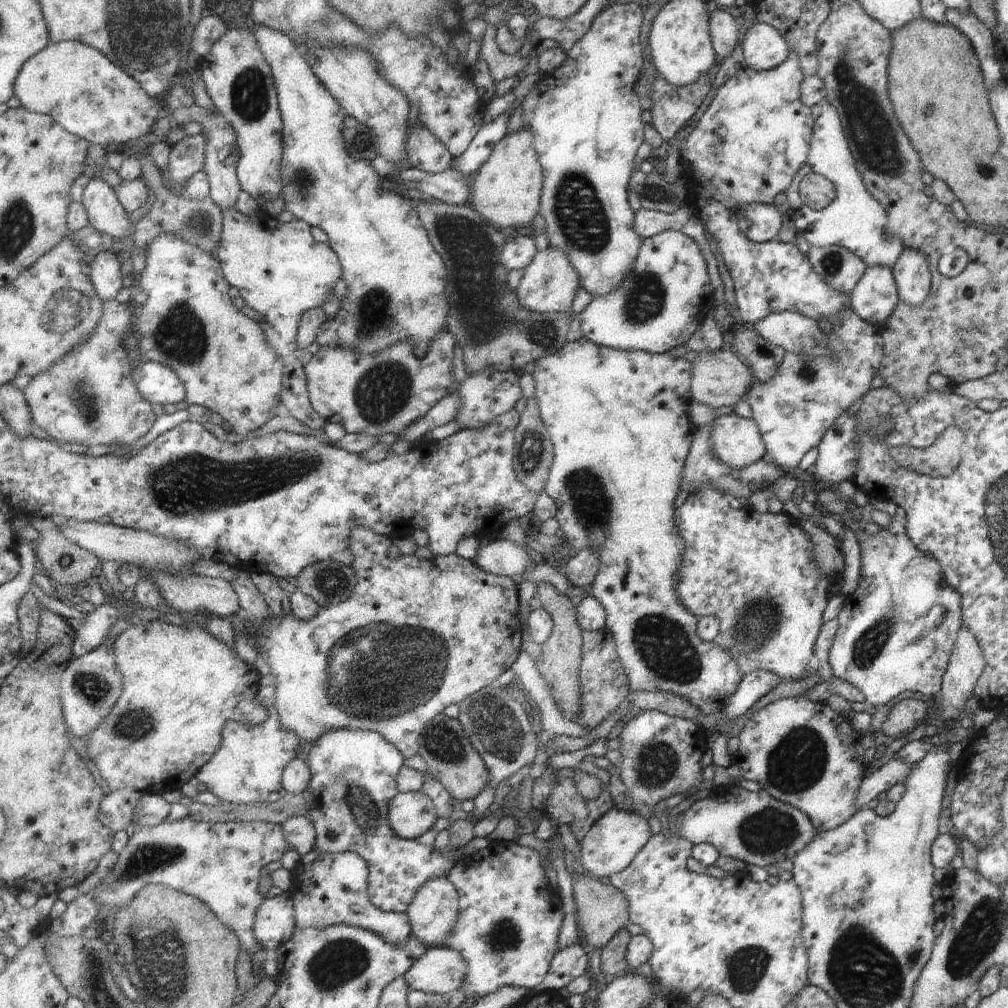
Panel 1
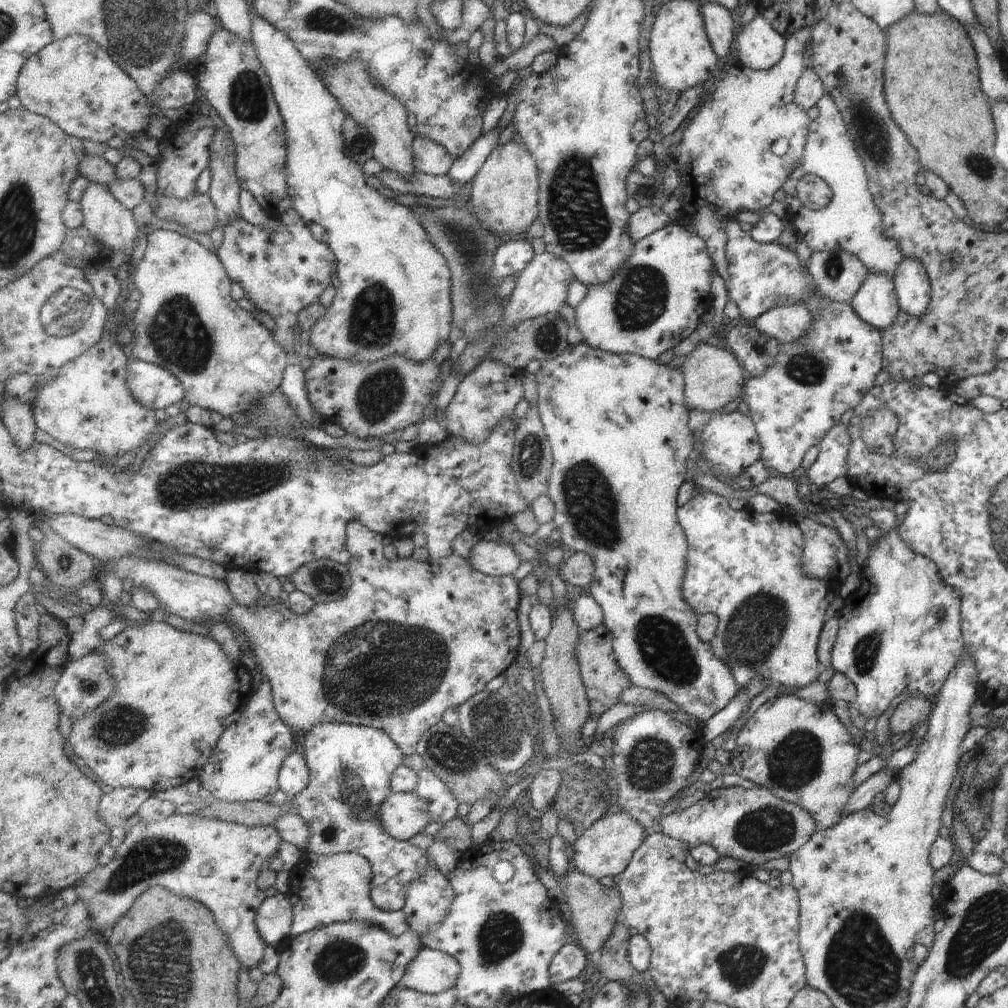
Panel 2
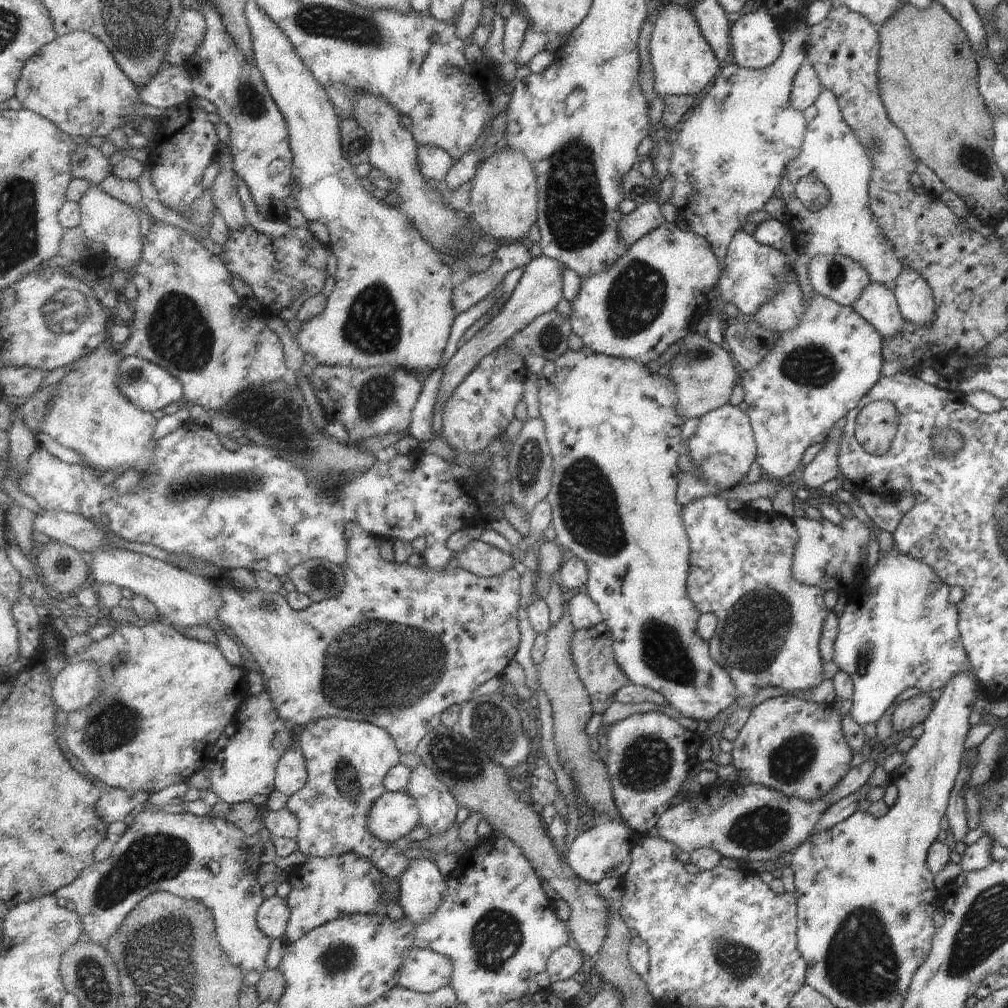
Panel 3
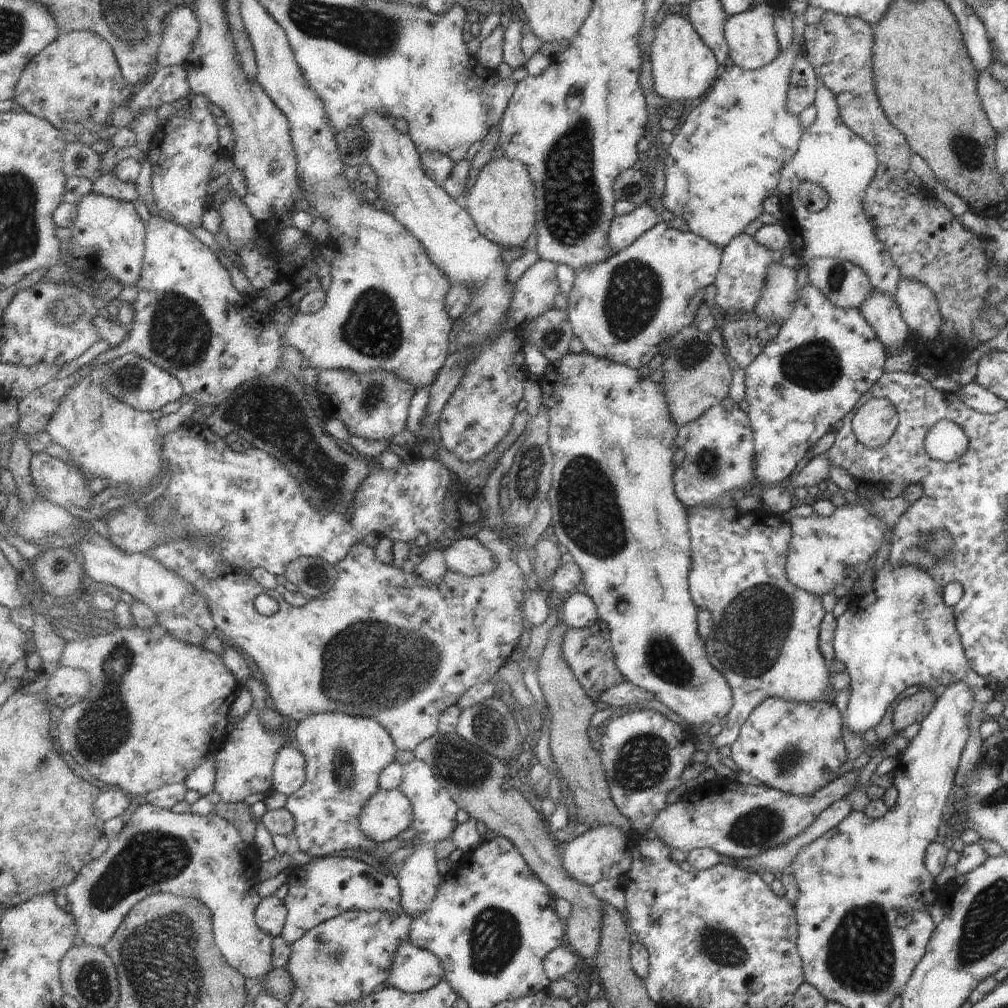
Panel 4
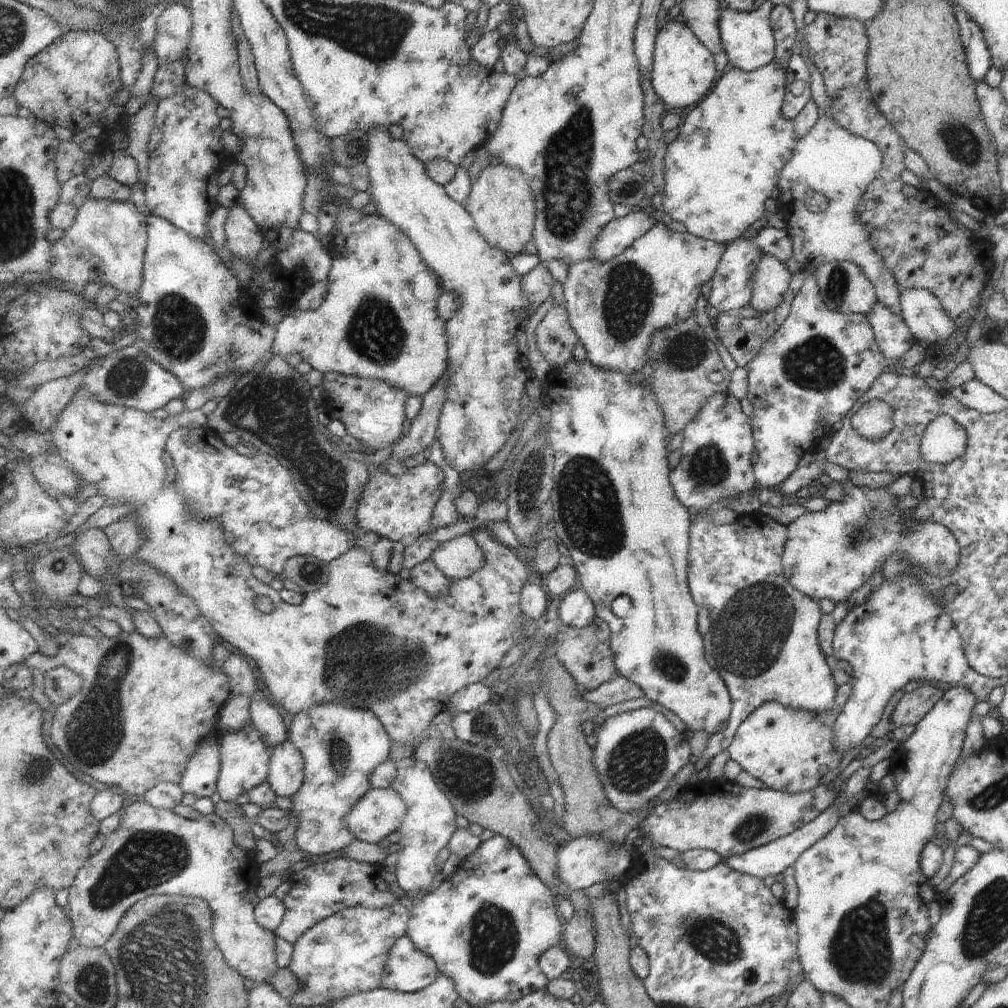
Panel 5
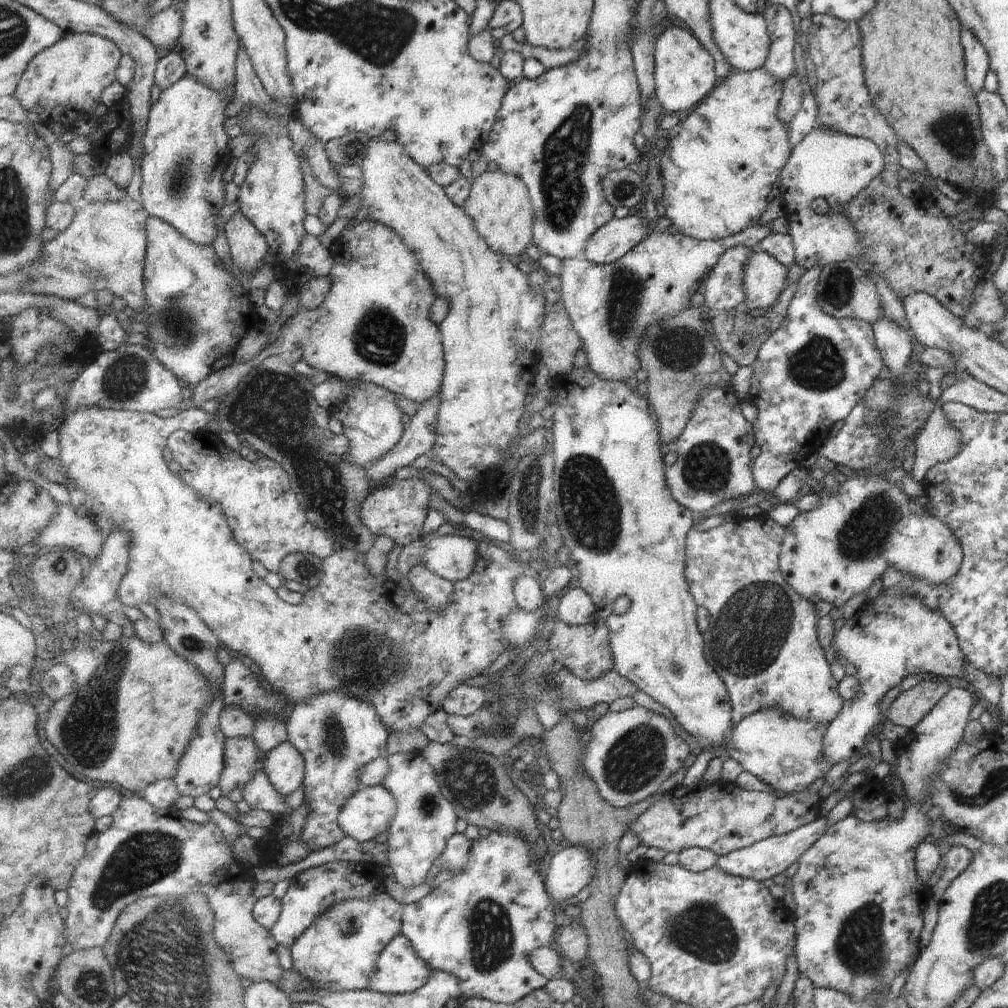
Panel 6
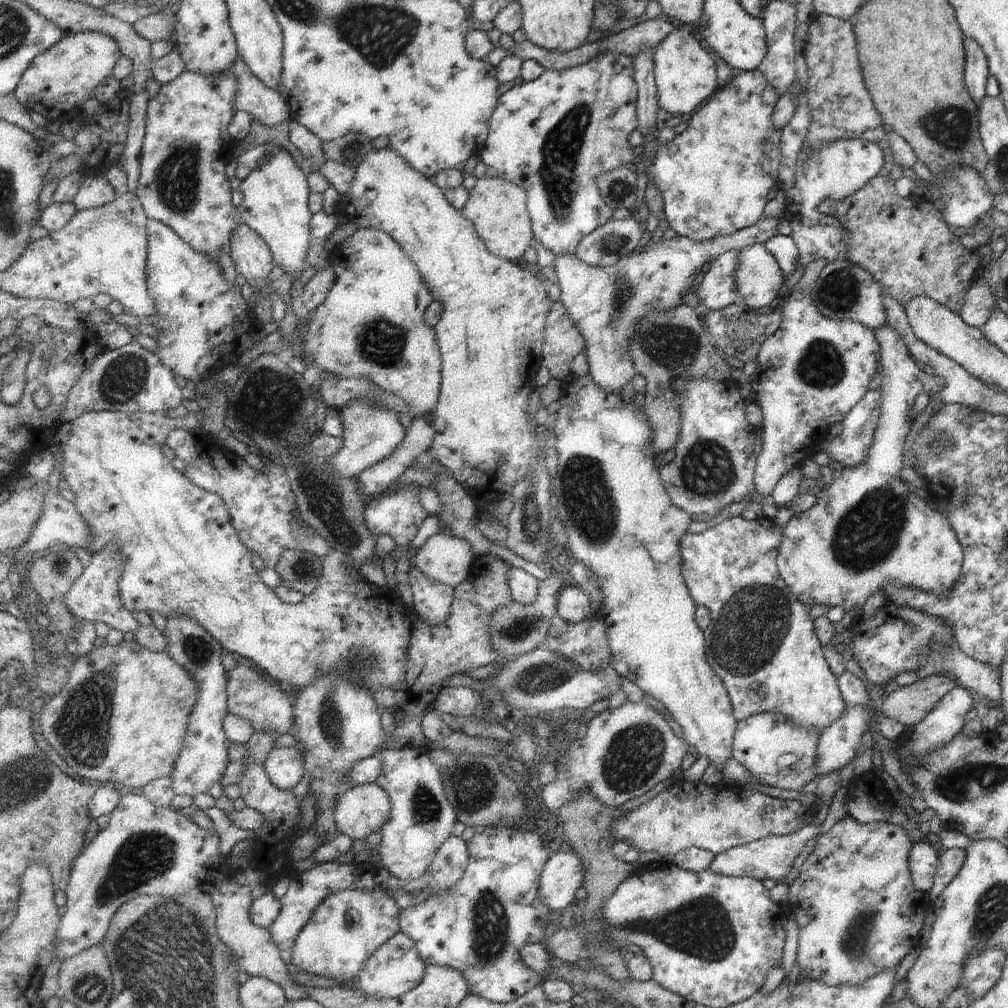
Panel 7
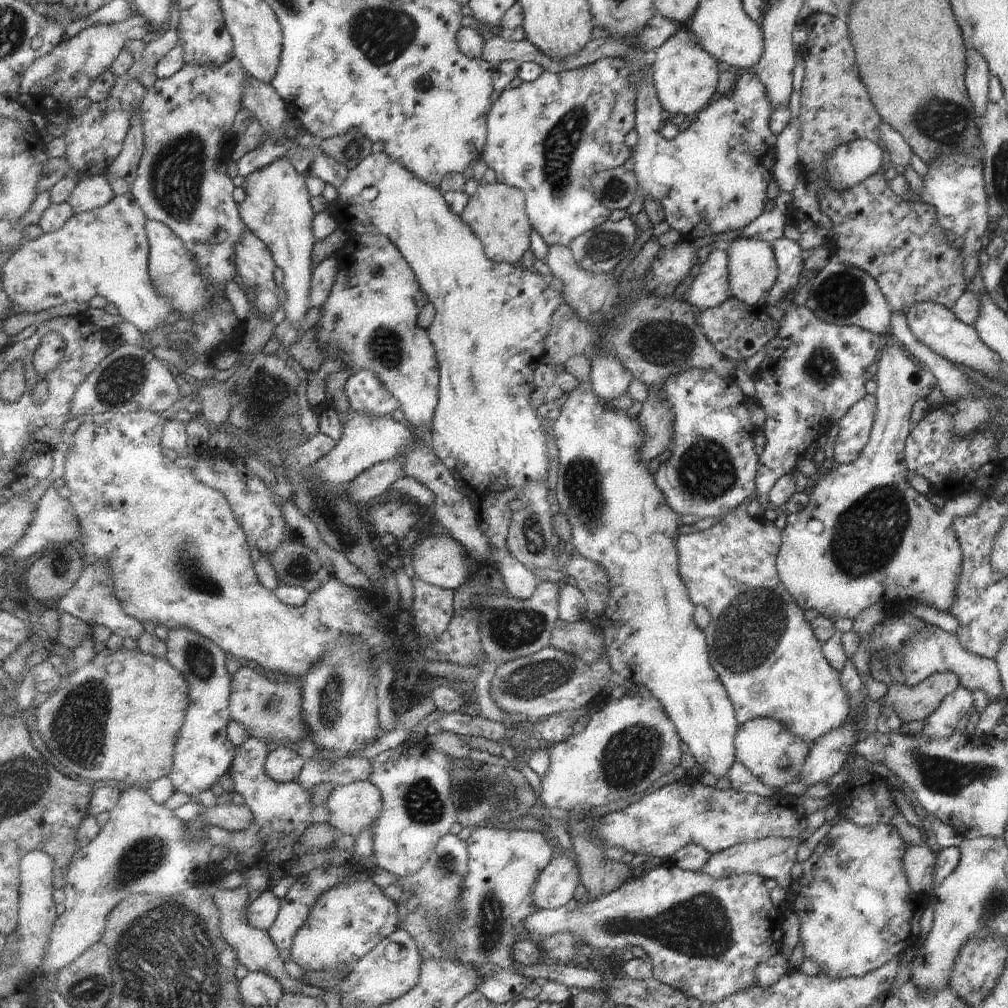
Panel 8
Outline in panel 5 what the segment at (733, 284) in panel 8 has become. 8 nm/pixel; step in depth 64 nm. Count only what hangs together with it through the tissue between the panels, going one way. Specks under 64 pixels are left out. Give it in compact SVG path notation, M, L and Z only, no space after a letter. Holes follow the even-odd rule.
M761 254L759 262L755 264L754 294L748 304L760 316L766 317L781 304L783 294L787 292L791 281L791 272L781 261L768 254Z

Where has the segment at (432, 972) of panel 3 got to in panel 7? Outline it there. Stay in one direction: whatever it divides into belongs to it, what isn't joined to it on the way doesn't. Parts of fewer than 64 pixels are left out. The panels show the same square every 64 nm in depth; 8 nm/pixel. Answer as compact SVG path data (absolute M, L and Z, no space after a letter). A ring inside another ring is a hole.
M399 931L398 935L393 936L387 944L383 944L371 956L371 960L367 960L367 968L363 968L359 980L355 980L355 984L346 986L346 988L357 990L357 992L367 994L371 998L381 998L381 1000L399 998L399 996L406 995L423 982L426 975L426 965L426 961L422 959L422 956L419 956L415 941L411 940L407 933Z

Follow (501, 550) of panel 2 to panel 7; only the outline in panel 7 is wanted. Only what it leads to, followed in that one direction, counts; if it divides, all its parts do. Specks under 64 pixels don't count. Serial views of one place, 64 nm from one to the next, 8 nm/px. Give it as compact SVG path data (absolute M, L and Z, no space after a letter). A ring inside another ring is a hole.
M444 531L424 542L414 555L414 564L435 582L457 588L470 578L476 559L467 540Z

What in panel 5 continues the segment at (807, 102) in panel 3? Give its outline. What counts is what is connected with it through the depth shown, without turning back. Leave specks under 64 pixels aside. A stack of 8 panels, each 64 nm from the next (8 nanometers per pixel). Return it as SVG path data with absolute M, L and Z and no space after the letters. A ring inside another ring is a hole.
M800 44L793 46L785 66L785 90L779 114L787 120L795 118L801 112L801 108L807 104L807 100L812 100L811 90L809 90L809 70L800 56L800 50Z

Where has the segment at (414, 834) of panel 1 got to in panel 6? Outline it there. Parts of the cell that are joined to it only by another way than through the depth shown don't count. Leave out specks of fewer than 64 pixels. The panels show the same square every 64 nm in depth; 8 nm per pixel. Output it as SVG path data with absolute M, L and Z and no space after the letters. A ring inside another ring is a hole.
M383 785L365 787L347 800L347 806L339 813L339 824L346 836L359 843L371 841L389 832L398 812L398 801L389 788Z

